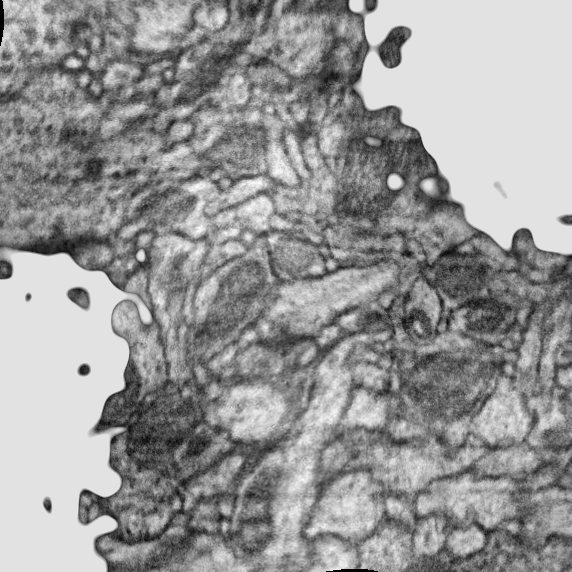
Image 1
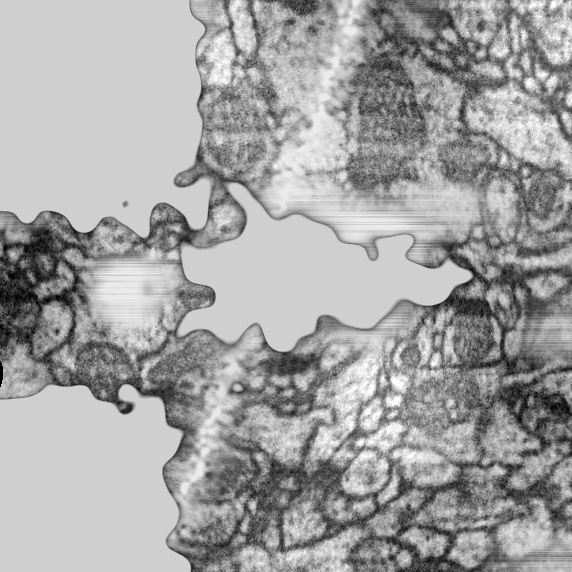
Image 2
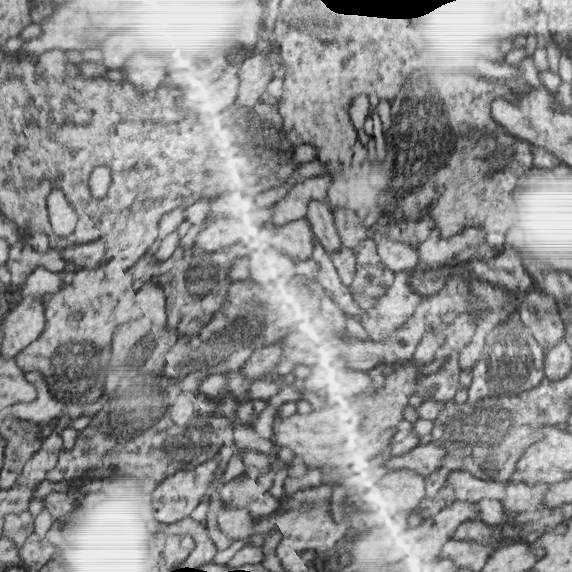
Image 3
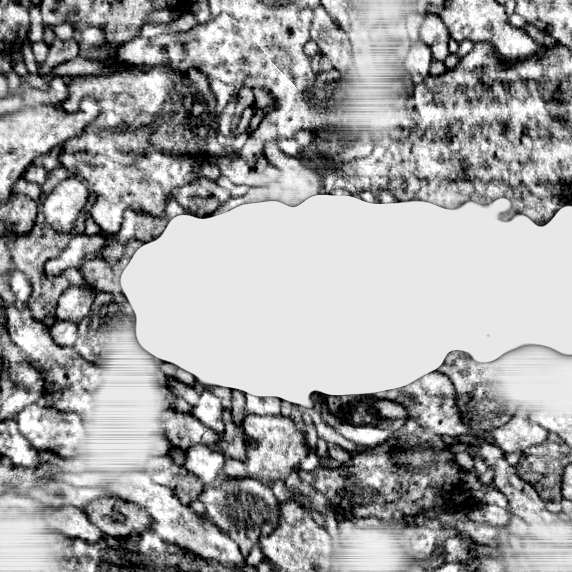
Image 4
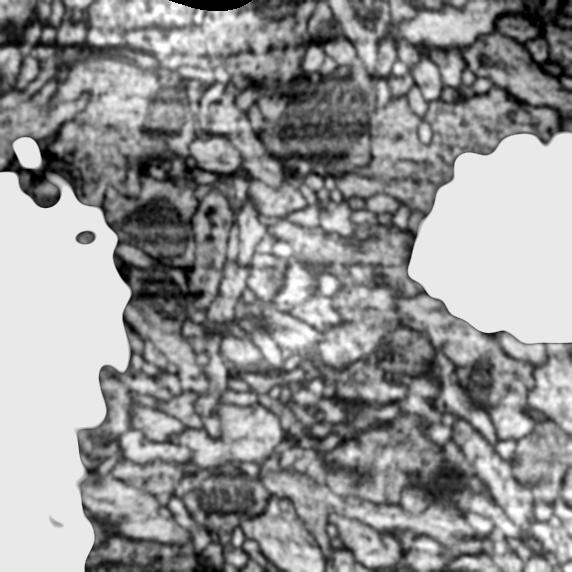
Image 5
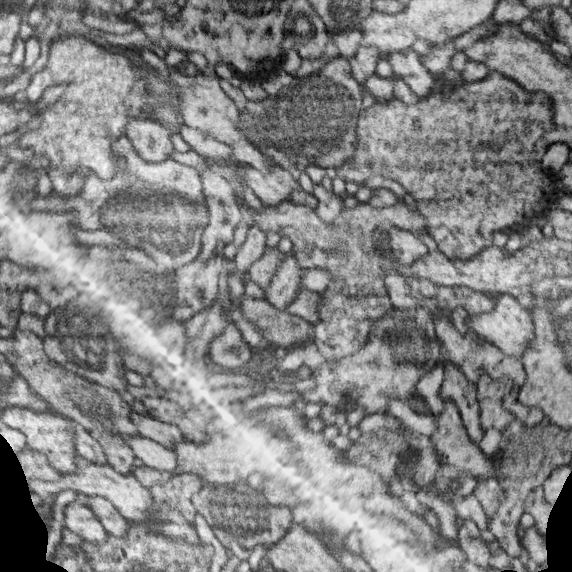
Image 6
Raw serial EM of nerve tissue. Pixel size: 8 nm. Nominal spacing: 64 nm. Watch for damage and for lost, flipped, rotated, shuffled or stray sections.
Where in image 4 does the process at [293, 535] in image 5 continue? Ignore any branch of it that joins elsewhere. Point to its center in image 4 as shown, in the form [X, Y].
[299, 544]

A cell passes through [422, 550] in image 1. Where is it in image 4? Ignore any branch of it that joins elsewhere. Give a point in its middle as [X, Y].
[118, 518]

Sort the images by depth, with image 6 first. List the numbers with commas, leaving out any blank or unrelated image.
6, 5, 4, 3, 2, 1

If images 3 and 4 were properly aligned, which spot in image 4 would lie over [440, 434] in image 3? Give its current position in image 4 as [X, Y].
[177, 402]

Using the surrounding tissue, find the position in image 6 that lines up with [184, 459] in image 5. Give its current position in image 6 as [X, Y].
[202, 473]

